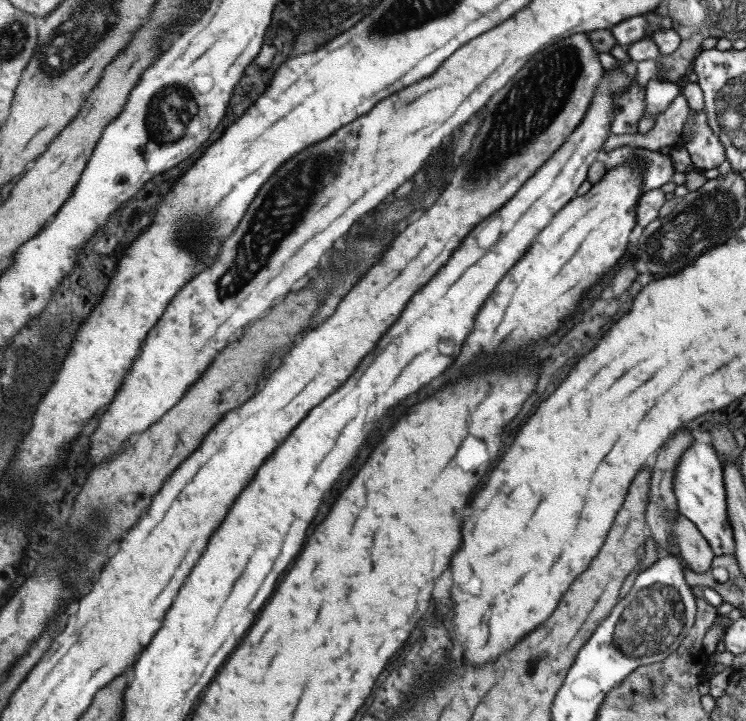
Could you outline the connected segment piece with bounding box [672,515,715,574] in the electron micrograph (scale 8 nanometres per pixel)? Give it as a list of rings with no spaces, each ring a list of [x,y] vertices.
[[[680,515],[674,522],[672,532],[683,564],[694,573],[705,572],[715,556],[696,526],[688,518]]]

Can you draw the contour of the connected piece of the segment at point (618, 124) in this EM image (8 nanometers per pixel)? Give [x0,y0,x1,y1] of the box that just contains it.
[610,76,645,134]

